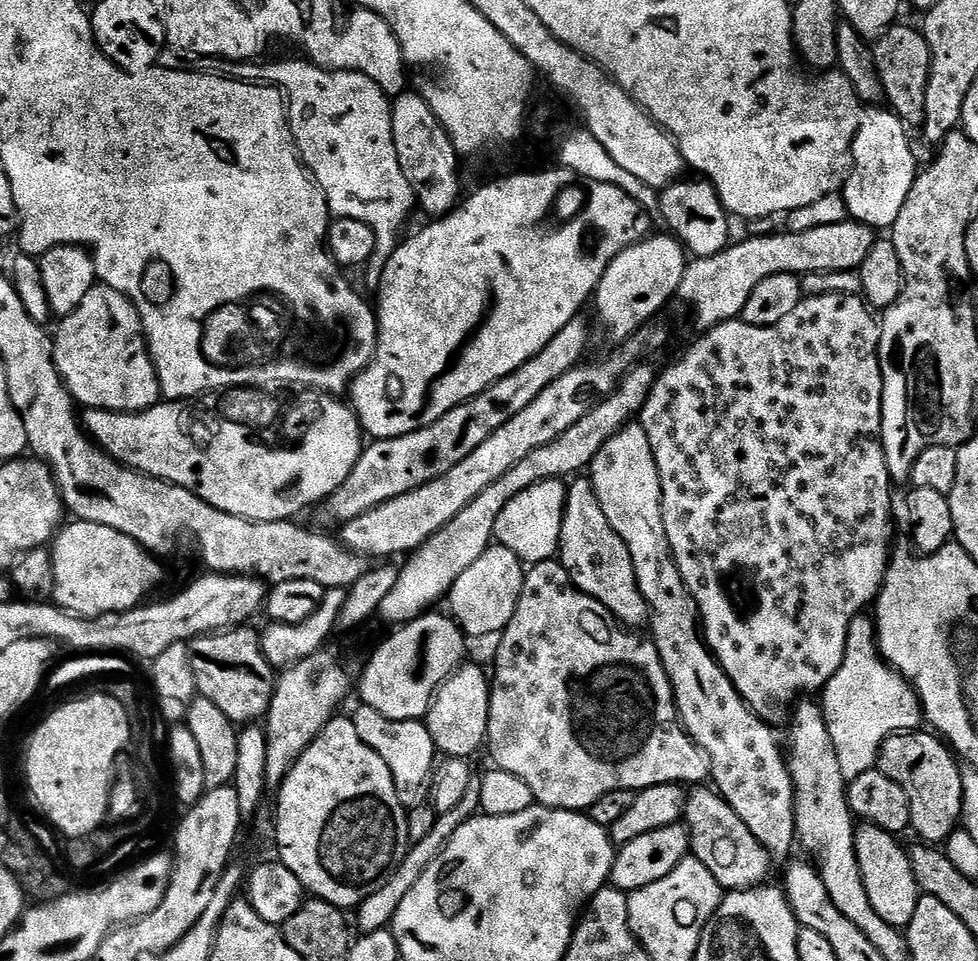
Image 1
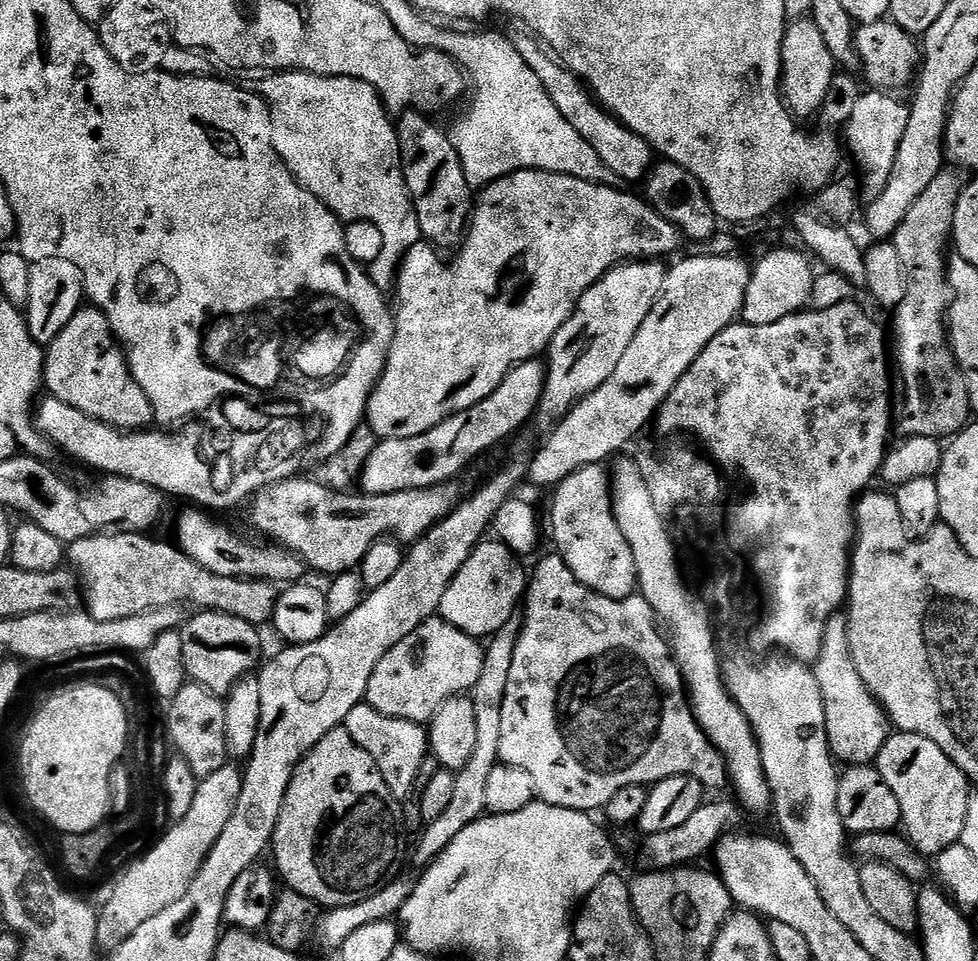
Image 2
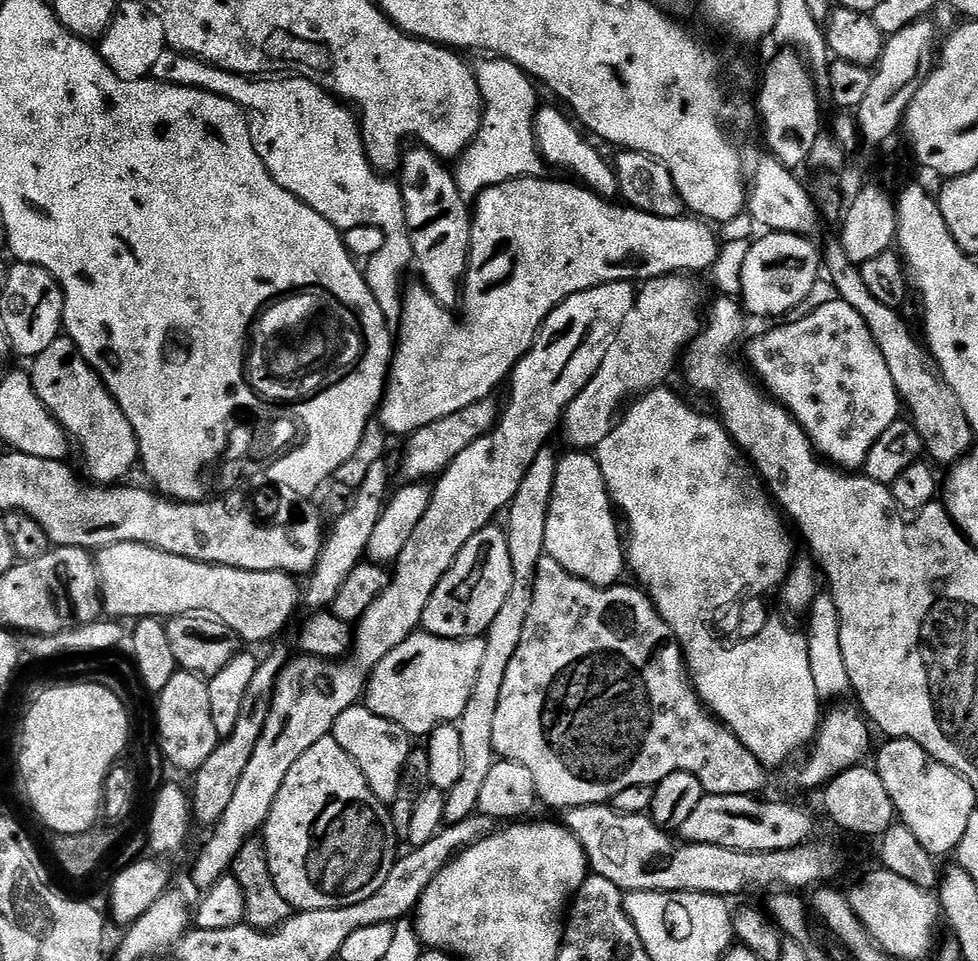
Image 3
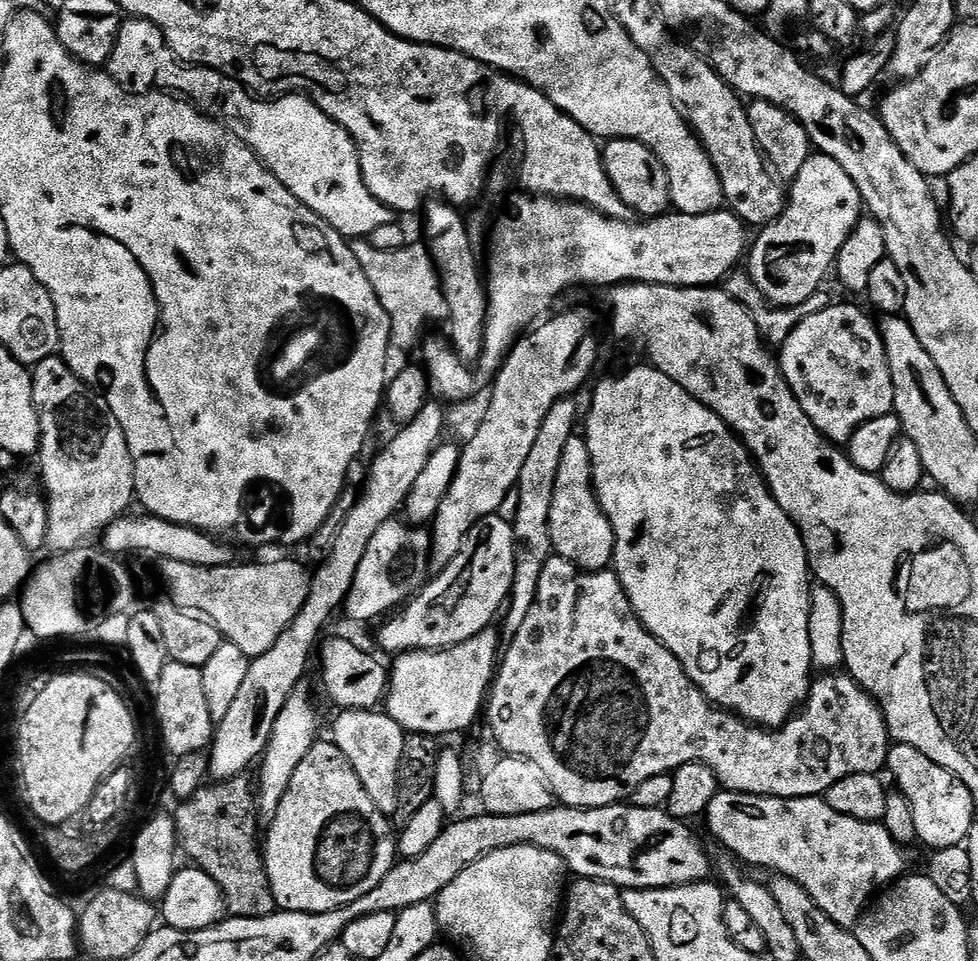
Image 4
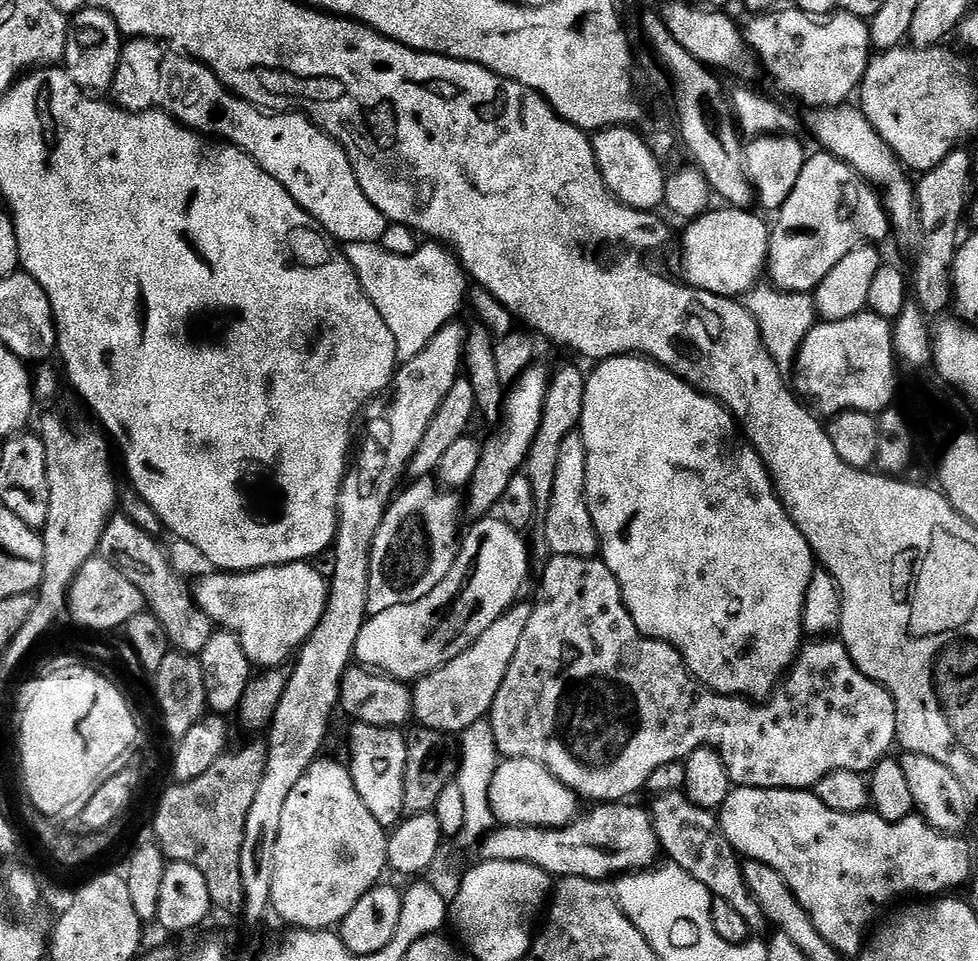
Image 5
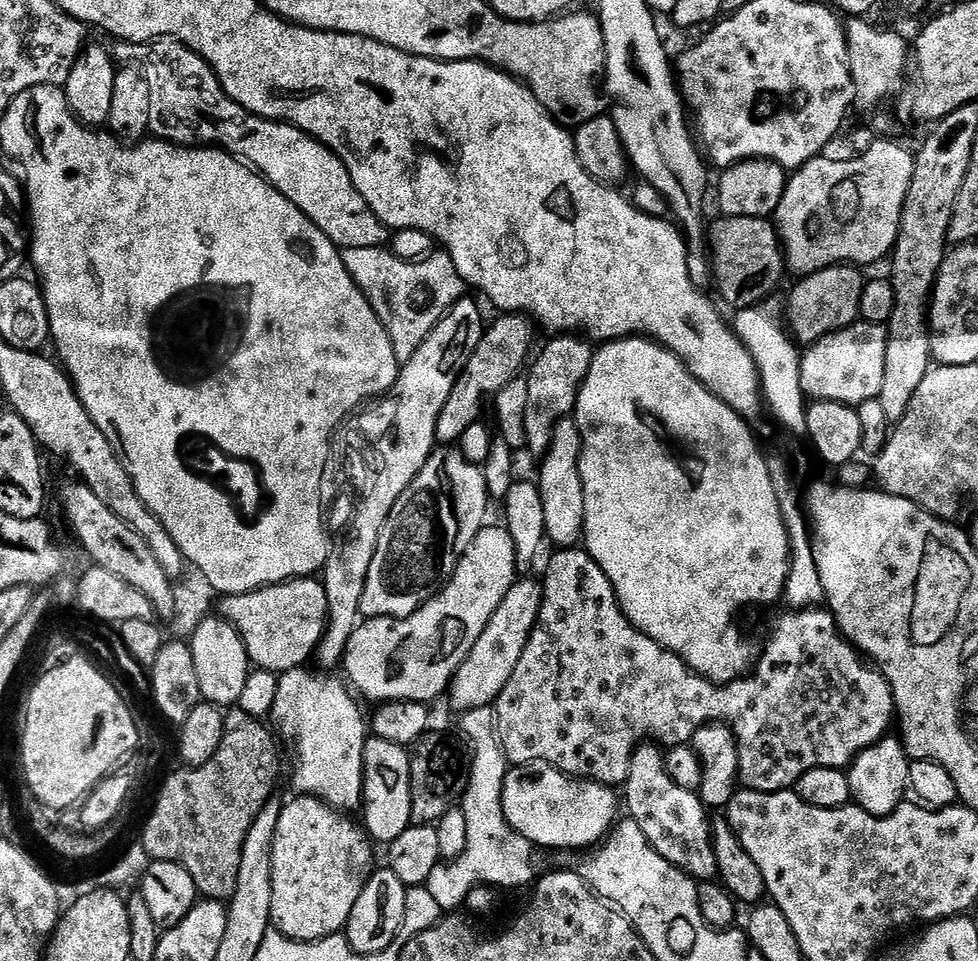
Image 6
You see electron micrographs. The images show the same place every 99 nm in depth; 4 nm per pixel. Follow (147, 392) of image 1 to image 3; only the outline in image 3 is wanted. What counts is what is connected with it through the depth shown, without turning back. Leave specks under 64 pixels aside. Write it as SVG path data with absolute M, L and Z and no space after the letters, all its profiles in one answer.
M58 338L31 361L30 375L38 398L84 455L84 472L97 486L116 486L140 459L140 447L124 411L95 372L76 351L71 340Z

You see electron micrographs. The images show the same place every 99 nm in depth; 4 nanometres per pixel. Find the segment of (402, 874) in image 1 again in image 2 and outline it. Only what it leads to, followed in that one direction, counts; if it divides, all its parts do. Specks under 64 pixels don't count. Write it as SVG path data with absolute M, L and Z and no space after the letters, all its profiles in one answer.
M519 615L512 616L487 641L484 648L484 661L482 662L482 674L478 674L478 682L472 687L470 699L474 706L475 741L474 754L470 754L470 762L462 766L455 773L454 794L446 805L440 817L427 821L426 827L420 832L415 841L416 853L412 860L420 870L423 870L443 854L446 846L466 830L476 820L481 819L486 812L486 782L490 779L490 770L494 770L500 759L498 750L499 731L502 730L502 698L506 696L506 682L510 676L510 665L514 662L514 646L520 637L522 620Z

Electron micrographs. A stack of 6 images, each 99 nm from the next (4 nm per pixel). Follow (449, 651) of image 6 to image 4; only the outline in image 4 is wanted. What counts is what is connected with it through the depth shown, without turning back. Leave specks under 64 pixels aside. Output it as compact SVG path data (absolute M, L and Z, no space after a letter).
M513 490L506 494L506 498L502 498L502 506L497 515L482 518L468 531L462 546L456 551L455 558L450 562L450 566L446 566L441 572L435 573L413 595L403 611L396 614L401 614L401 616L393 615L387 621L389 624L380 632L380 644L386 651L392 652L391 654L438 652L446 648L453 648L470 638L474 638L481 630L493 623L492 619L495 618L496 611L498 611L498 616L501 609L505 607L514 582L514 530L509 522L517 514L518 494Z

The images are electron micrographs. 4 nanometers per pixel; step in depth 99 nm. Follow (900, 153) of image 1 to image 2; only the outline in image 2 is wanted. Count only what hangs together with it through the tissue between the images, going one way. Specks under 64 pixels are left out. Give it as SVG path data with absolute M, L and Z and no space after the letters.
M884 90L865 91L858 98L854 114L850 114L846 125L848 144L852 147L852 156L856 159L857 166L860 167L862 192L868 198L879 196L886 182L890 182L898 158L898 146L902 142L902 134L906 134L908 104L895 100L892 96L895 95Z

